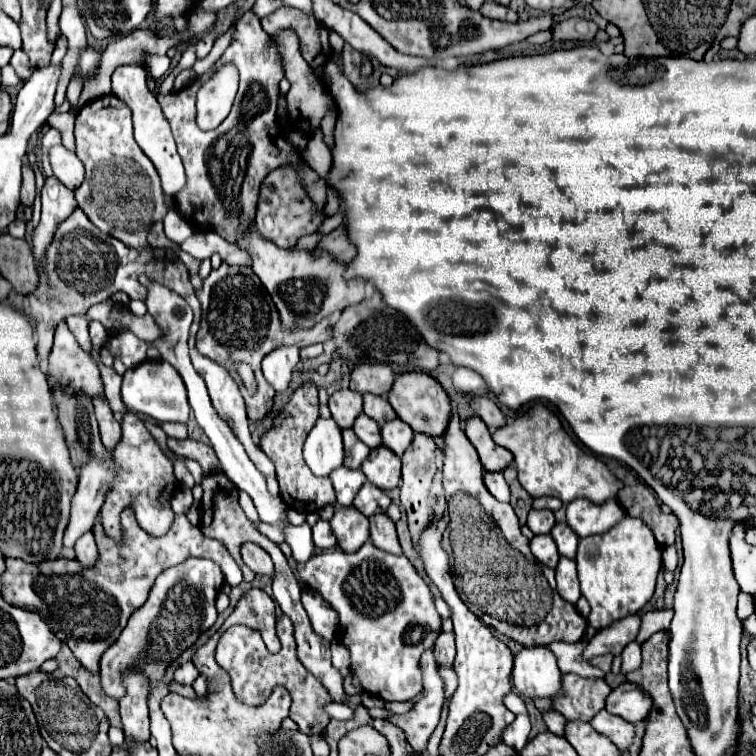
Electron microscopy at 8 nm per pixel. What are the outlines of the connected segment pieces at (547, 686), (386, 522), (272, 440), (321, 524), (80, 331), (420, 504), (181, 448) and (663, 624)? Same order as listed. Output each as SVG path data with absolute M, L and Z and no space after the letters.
M531 646L523 648L515 656L513 666L513 684L515 688L535 700L535 698L557 698L563 694L561 686L561 670L557 666L557 660L545 646Z
M375 514L369 518L369 534L371 534L371 542L377 548L381 548L389 554L401 554L395 524L391 522L391 518L387 514Z
M303 384L299 390L295 390L295 394L291 396L289 404L283 408L283 412L275 418L273 428L261 438L261 448L263 452L271 458L271 462L275 464L277 470L277 480L281 486L281 498L287 506L291 506L293 510L299 510L303 514L311 514L311 512L319 512L325 506L333 506L335 504L335 490L329 478L317 478L309 466L303 460L303 442L307 438L307 434L311 432L311 428L315 426L317 418L319 418L319 400L317 400L317 388L311 390L313 384Z
M319 520L315 526L313 526L313 542L317 548L321 550L331 550L337 546L337 540L329 528L329 522L327 520Z
M67 316L69 330L75 334L79 346L89 352L91 350L91 338L89 338L89 322L85 316Z
M415 434L415 442L411 444L411 450L407 450L407 454L403 454L401 462L403 462L403 480L401 480L401 504L407 512L407 522L409 522L409 532L413 538L413 544L417 546L421 532L431 524L433 516L435 516L435 502L437 498L431 494L431 486L433 486L433 478L437 474L437 466L435 466L435 440L427 438L427 434Z
M167 438L167 446L177 454L177 456L185 456L185 458L193 458L201 464L203 474L209 474L211 470L219 470L219 460L215 456L215 452L211 450L211 446L185 438L185 440L175 440L175 438Z
M673 609L651 610L651 612L645 612L641 616L641 628L636 637L636 642L643 644L647 638L650 638L656 632L660 630L667 630L669 628L672 618L674 616Z

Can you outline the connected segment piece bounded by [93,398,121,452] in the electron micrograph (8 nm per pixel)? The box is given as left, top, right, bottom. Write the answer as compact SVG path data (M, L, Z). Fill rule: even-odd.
M95 398L93 406L95 406L95 418L99 424L99 434L101 434L103 446L109 448L109 452L111 452L111 450L115 450L115 446L121 440L121 424L113 418L107 398Z

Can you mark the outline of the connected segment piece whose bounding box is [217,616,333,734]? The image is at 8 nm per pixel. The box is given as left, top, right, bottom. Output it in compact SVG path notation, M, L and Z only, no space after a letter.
M281 616L277 620L277 636L281 640L281 650L277 654L269 654L257 630L245 626L233 626L219 640L217 662L221 668L229 672L233 692L239 702L247 706L259 706L271 696L271 690L275 686L285 686L293 698L291 718L299 726L299 730L303 734L323 734L325 726L329 724L329 714L325 712L325 706L333 700L327 688L323 688L323 684L315 676L311 676L299 661L293 624L287 616Z

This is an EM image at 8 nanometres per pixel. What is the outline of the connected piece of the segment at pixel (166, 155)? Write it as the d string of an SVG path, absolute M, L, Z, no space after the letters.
M123 64L123 66L117 66L113 76L111 76L111 84L113 84L113 94L123 100L131 112L133 112L133 126L135 126L135 140L139 144L139 148L149 156L149 160L155 164L159 176L161 176L161 186L163 186L163 192L169 194L169 196L175 196L175 190L181 190L183 188L183 182L185 182L185 170L183 170L183 164L181 164L181 158L177 154L177 148L175 148L175 140L171 136L171 128L169 128L169 122L165 120L163 112L161 112L161 106L155 98L155 94L149 92L147 88L147 74L141 66L131 66L131 64Z

